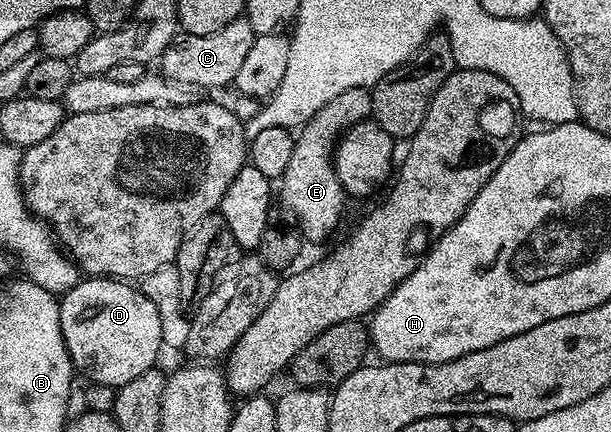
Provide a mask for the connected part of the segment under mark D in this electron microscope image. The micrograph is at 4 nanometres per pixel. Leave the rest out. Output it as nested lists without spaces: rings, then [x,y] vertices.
[[[90,276],[81,280],[60,298],[61,330],[67,343],[69,358],[80,372],[82,369],[89,376],[90,382],[114,387],[131,383],[131,379],[143,375],[143,371],[158,364],[157,356],[163,350],[159,311],[155,311],[155,303],[151,303],[151,299],[147,299],[147,295],[128,280]]]

